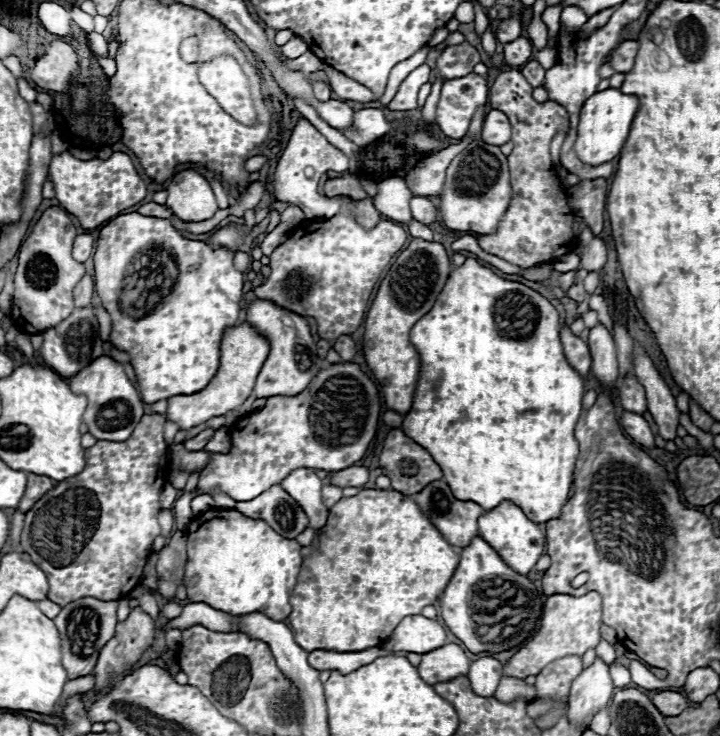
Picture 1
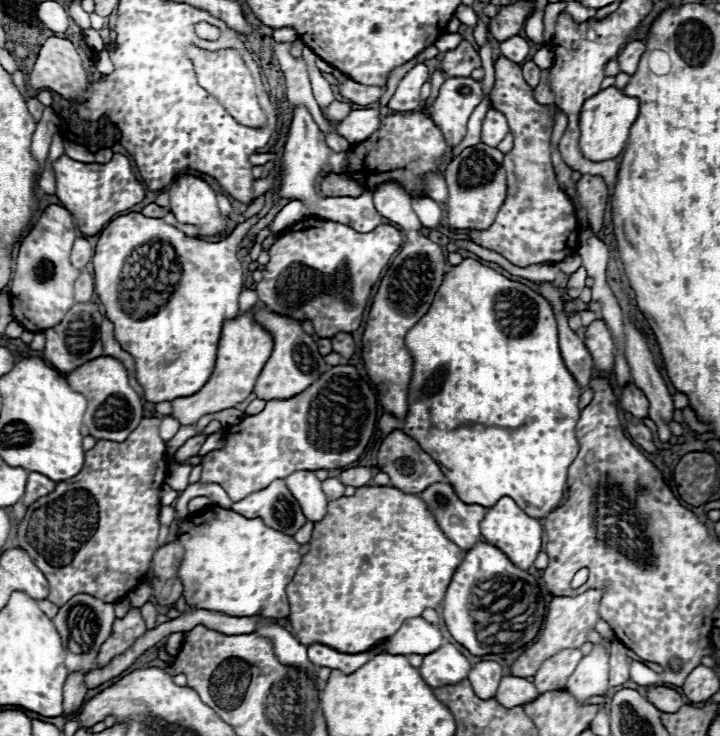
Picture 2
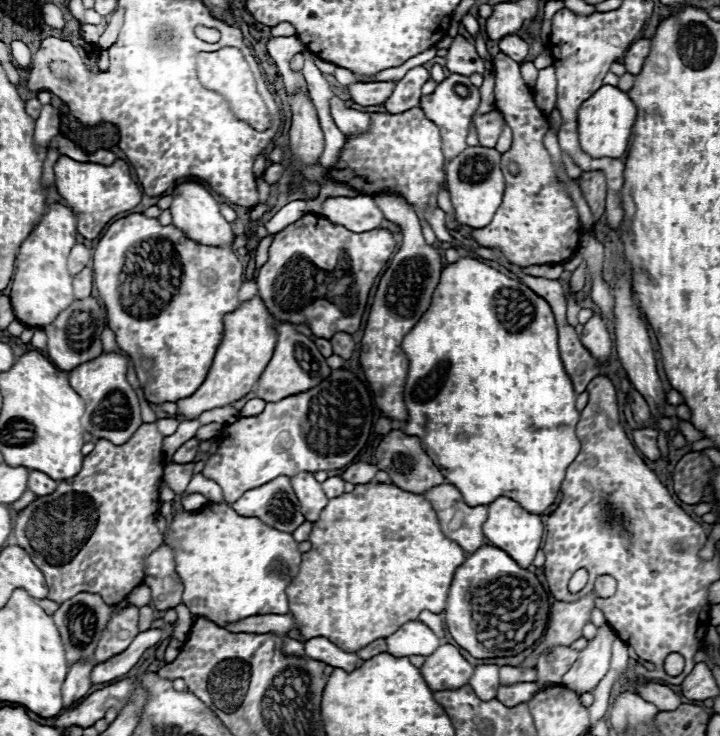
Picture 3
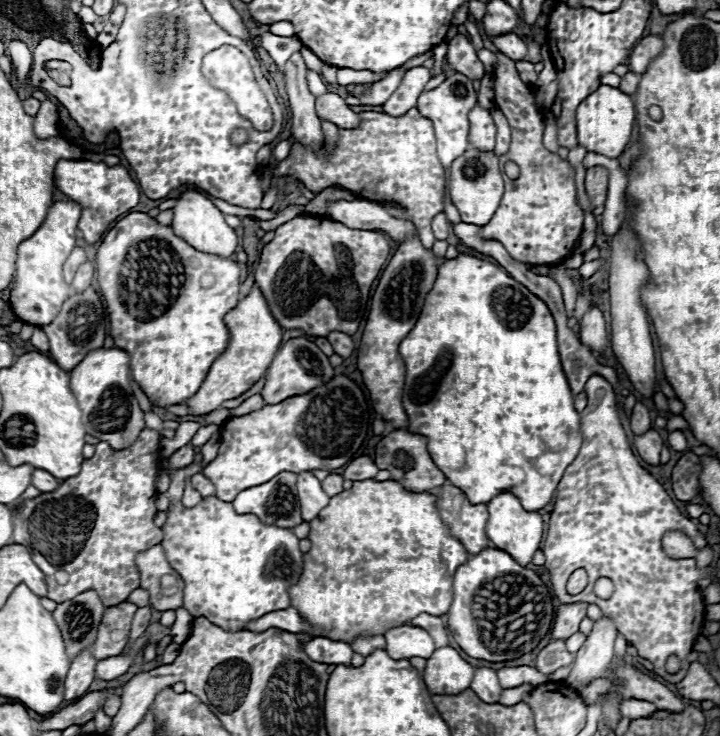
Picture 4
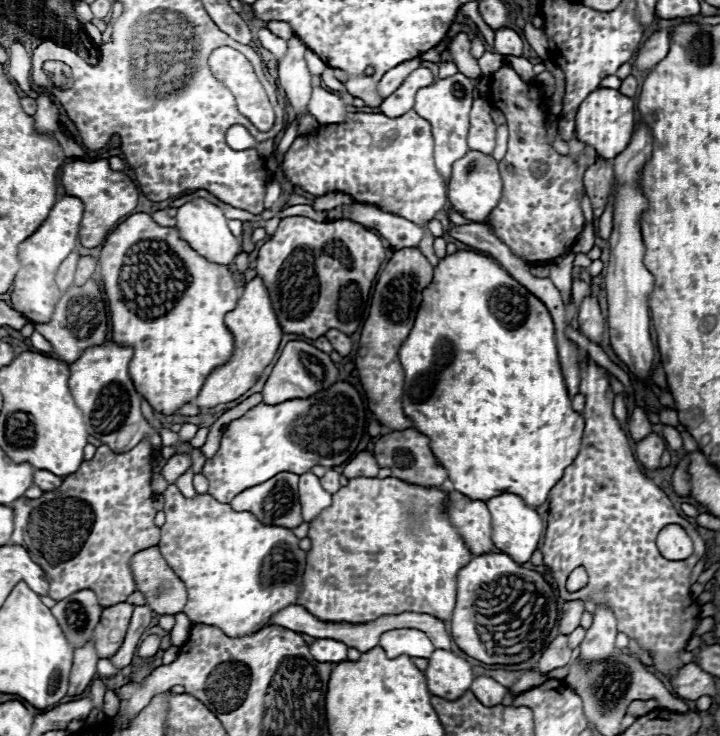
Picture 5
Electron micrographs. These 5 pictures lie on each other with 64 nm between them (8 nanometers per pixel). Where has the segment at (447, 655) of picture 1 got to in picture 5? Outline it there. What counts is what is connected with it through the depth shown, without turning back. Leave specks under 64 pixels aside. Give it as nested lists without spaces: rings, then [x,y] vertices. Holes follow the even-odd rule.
[[[436,650],[430,656],[430,664],[424,674],[430,694],[446,700],[460,698],[474,680],[472,666],[448,650]]]

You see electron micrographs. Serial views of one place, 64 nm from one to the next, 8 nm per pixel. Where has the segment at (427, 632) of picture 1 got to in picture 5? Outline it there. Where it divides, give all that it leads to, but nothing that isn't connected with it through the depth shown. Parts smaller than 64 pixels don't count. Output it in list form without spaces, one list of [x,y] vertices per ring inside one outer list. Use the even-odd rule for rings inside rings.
[[[398,628],[388,630],[380,636],[380,646],[386,650],[388,658],[396,658],[400,654],[408,654],[414,658],[430,658],[434,646],[430,638],[416,628]]]

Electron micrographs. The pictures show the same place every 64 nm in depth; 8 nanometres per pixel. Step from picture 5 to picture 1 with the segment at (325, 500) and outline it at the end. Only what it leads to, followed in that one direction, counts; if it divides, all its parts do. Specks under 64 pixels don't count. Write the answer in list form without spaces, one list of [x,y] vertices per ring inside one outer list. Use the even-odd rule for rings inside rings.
[[[298,468],[290,472],[282,482],[282,488],[304,508],[314,530],[322,528],[328,518],[328,508],[322,502],[322,480],[310,468]]]

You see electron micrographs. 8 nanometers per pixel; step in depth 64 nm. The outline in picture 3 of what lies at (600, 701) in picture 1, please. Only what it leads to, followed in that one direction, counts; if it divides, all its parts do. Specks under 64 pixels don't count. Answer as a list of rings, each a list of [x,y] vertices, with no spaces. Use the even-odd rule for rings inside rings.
[[[610,624],[600,626],[596,636],[588,640],[588,646],[578,652],[578,660],[564,674],[562,684],[574,690],[576,694],[592,692],[610,668],[614,640],[616,640],[616,632],[610,628]]]

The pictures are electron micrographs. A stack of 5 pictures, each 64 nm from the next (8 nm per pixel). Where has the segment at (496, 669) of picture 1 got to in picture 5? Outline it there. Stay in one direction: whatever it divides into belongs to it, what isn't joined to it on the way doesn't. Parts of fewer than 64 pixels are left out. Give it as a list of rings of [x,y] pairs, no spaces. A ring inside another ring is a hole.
[[[478,676],[474,678],[470,690],[474,692],[474,696],[484,704],[484,706],[498,706],[502,702],[502,698],[508,694],[508,688],[504,688],[502,684],[498,684],[496,680],[488,678],[488,676]]]

